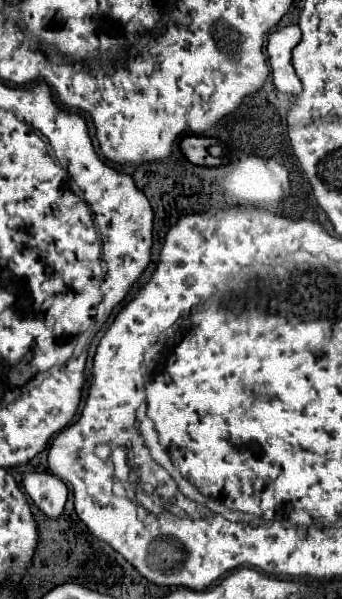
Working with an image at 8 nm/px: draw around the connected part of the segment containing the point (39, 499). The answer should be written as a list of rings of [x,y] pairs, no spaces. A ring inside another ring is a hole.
[[[30,472],[24,476],[22,486],[32,502],[50,518],[58,518],[64,510],[68,488],[50,472]]]

